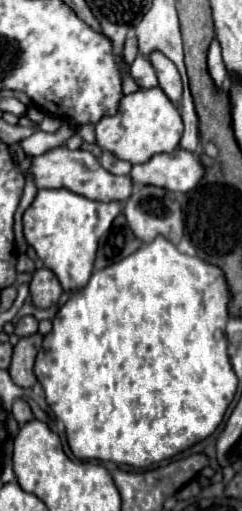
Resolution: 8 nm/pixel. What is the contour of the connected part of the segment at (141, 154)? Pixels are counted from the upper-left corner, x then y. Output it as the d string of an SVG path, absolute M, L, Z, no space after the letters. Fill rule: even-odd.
M156 86L148 90L136 90L122 96L116 114L106 114L96 124L96 144L102 150L112 152L116 158L130 164L144 164L154 154L172 152L178 148L182 138L182 116L168 96Z

